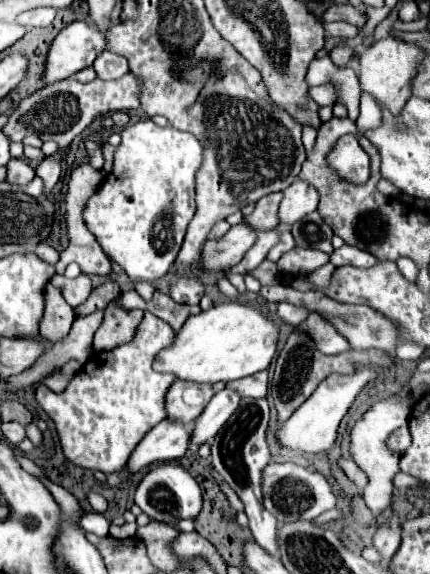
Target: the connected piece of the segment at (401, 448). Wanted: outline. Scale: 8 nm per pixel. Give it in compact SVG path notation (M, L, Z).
M406 427L406 429L396 429L396 435L392 435L392 439L388 439L388 445L390 445L396 453L404 453L404 451L410 447L408 427Z

